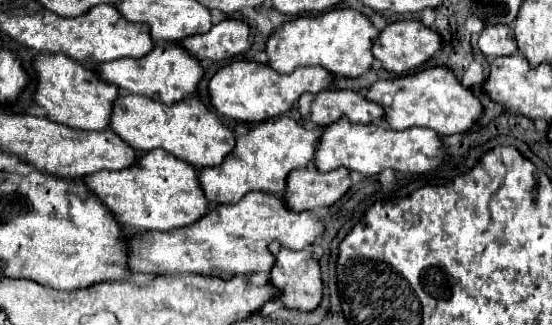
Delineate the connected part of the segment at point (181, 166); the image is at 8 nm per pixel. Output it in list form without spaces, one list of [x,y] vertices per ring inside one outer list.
[[[160,148],[140,154],[136,162],[124,170],[102,170],[84,176],[84,184],[98,196],[98,200],[110,210],[110,214],[116,216],[120,224],[126,224],[136,232],[166,232],[172,228],[180,228],[184,224],[196,222],[208,206],[208,200],[198,186],[196,170]]]

